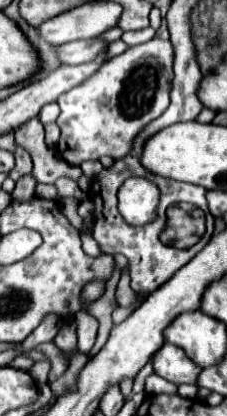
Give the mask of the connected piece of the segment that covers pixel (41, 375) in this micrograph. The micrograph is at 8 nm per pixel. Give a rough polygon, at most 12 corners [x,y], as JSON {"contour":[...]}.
{"contour":[[37,361],[31,367],[31,377],[37,385],[47,383],[49,361]]}

